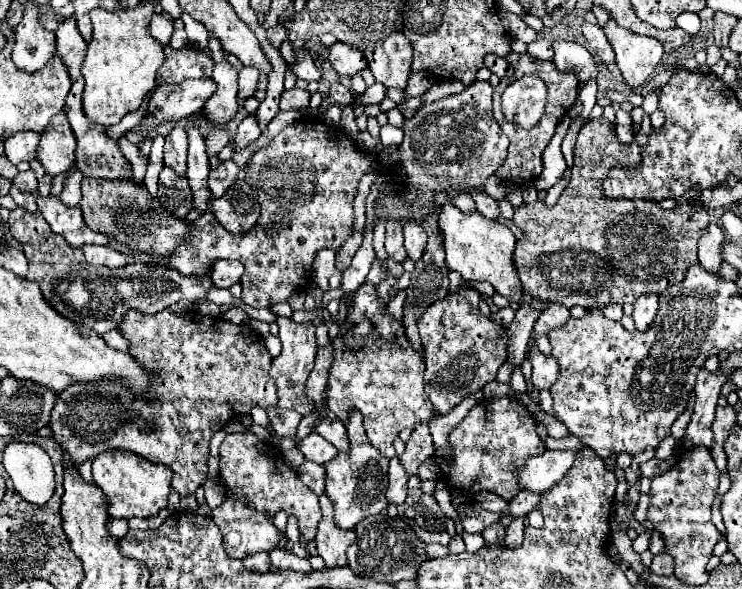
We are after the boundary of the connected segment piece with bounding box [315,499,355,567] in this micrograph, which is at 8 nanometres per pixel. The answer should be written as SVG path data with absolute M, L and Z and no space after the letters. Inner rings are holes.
M321 499L321 521L317 527L317 553L323 557L326 567L347 566L347 547L355 541L353 529L341 529L333 521L333 505L329 499Z

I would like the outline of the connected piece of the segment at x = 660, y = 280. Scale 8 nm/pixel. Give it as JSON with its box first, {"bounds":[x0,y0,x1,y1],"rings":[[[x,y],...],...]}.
{"bounds":[513,117,709,309],"rings":[[[603,117],[601,119],[595,119],[595,121],[587,121],[579,135],[577,135],[577,143],[575,143],[575,163],[573,163],[573,177],[567,185],[567,189],[561,193],[559,201],[553,205],[553,207],[547,207],[545,203],[541,201],[533,201],[533,203],[527,203],[527,205],[521,205],[521,207],[515,207],[515,213],[513,213],[513,223],[523,231],[523,237],[515,243],[515,253],[513,253],[513,265],[517,269],[517,277],[521,279],[521,285],[523,289],[531,295],[531,297],[537,297],[545,303],[561,303],[565,305],[567,309],[575,307],[575,305],[581,305],[585,309],[603,309],[605,305],[609,303],[635,303],[641,295],[645,293],[663,293],[667,287],[675,285],[675,283],[681,283],[687,269],[691,265],[697,265],[697,241],[699,237],[703,235],[703,231],[707,229],[709,225],[709,215],[705,211],[705,207],[701,203],[681,203],[673,209],[663,209],[659,203],[653,203],[653,201],[637,201],[637,199],[611,199],[611,197],[605,197],[603,195],[603,177],[607,177],[609,169],[613,167],[619,167],[619,169],[635,169],[637,165],[641,163],[641,147],[637,143],[621,143],[617,141],[615,133],[613,133],[613,127],[609,121],[605,121]]]}

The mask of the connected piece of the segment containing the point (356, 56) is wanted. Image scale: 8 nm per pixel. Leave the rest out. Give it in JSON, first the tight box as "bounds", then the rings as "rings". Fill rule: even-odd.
{"bounds":[327,43,367,77],"rings":[[[333,43],[331,47],[327,47],[327,59],[339,75],[347,75],[347,77],[357,75],[361,69],[367,67],[363,53],[345,43]]]}

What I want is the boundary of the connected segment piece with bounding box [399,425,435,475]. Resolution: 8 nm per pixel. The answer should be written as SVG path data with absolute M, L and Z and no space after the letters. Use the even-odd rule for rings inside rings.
M417 425L417 429L411 433L407 445L405 445L405 453L399 457L401 463L405 465L405 471L409 475L415 475L419 465L433 457L435 449L433 449L433 439L431 439L431 433L429 433L429 427L427 425Z

